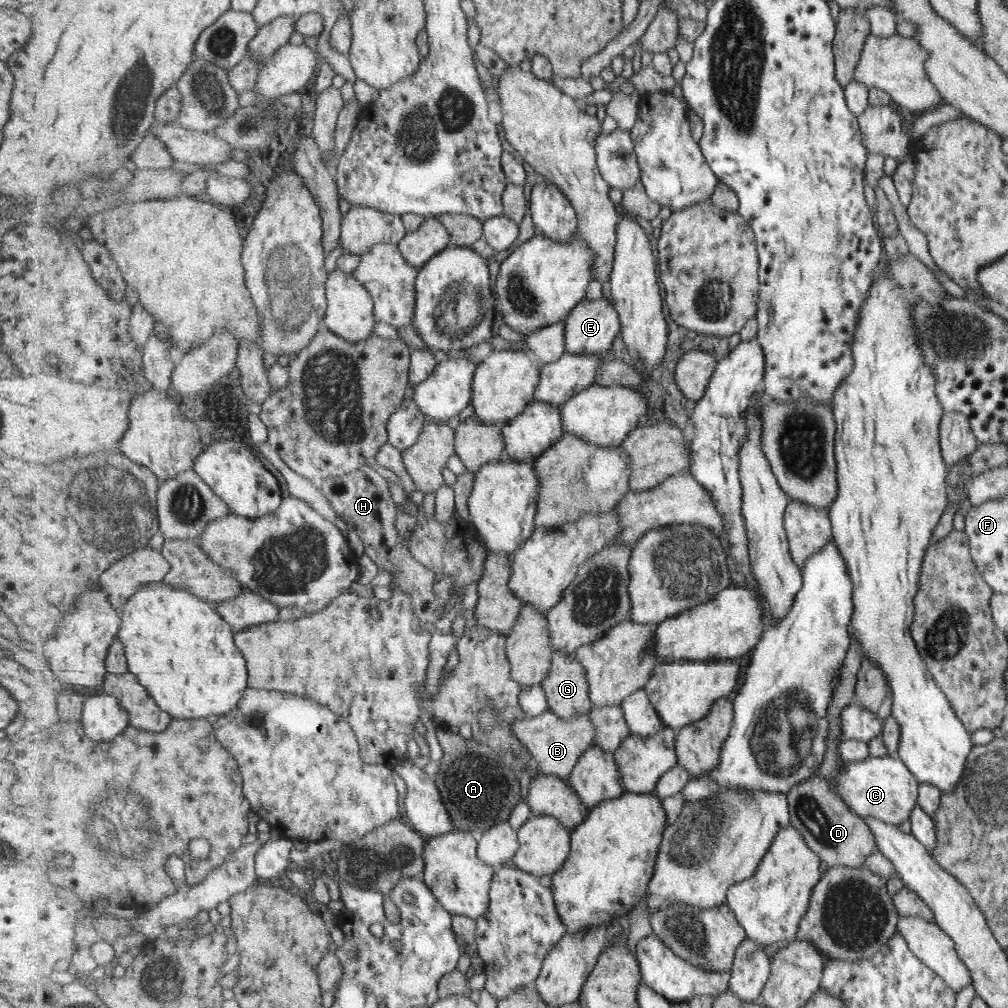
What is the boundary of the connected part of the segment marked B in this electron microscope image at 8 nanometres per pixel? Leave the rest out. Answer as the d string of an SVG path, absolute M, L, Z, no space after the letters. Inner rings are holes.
M550 708L539 716L527 716L522 720L517 720L511 727L513 727L513 735L517 736L519 741L531 751L531 756L535 757L540 774L557 775L567 781L573 769L576 768L579 758L595 745L597 731L589 715L590 712L591 710L587 713L577 711L577 716L565 720L559 718L559 715Z

